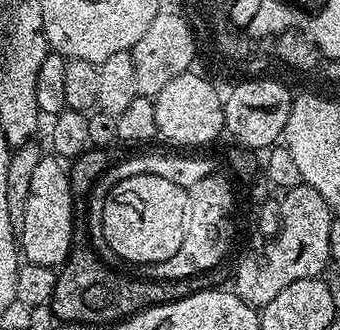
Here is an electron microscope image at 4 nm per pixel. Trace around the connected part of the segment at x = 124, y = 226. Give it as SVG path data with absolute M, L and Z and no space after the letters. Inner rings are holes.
M135 174L131 178L123 178L109 194L103 205L103 236L118 261L126 260L129 264L142 266L163 262L171 258L183 242L183 225L187 211L187 191L175 182L167 182L167 178L159 178L155 174Z

